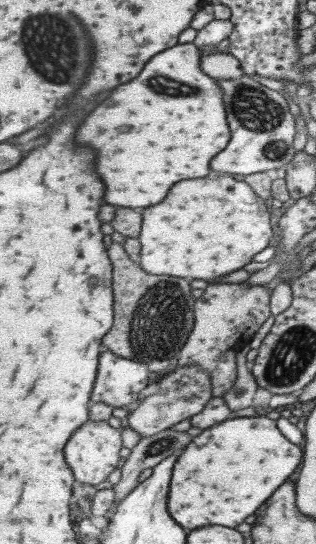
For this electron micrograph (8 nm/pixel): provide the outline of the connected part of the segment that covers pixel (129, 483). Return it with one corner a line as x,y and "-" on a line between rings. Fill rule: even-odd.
170,428
141,438
130,449
130,454
119,469
119,482
111,487
114,492
114,503
110,512
106,512
106,522
114,514
113,510
120,500
137,486
139,474
143,470
154,468
160,461
172,454
180,454
190,441
190,435
184,431
180,432

